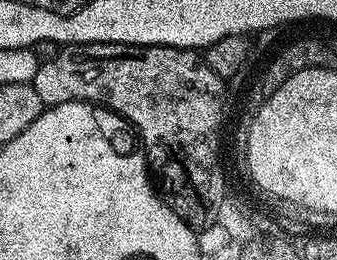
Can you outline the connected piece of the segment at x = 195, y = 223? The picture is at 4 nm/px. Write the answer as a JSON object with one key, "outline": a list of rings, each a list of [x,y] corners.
{"outline":[[[71,43],[60,48],[51,61],[38,63],[37,72],[33,78],[32,85],[35,93],[39,93],[39,101],[45,107],[54,107],[63,105],[71,101],[80,103],[96,103],[102,107],[107,107],[116,115],[122,115],[129,120],[140,146],[145,152],[145,162],[159,188],[159,194],[165,200],[165,204],[176,213],[188,227],[200,229],[200,227],[209,227],[217,218],[220,217],[221,211],[226,206],[221,200],[221,175],[218,175],[217,163],[214,163],[214,152],[216,151],[216,130],[217,118],[220,114],[221,104],[221,86],[213,74],[206,71],[193,55],[187,55],[188,47],[136,47],[130,43]]]}

